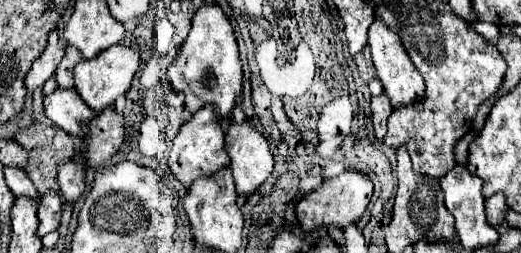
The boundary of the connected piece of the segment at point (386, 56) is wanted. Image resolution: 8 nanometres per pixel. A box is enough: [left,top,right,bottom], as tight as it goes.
[369,18,425,108]

